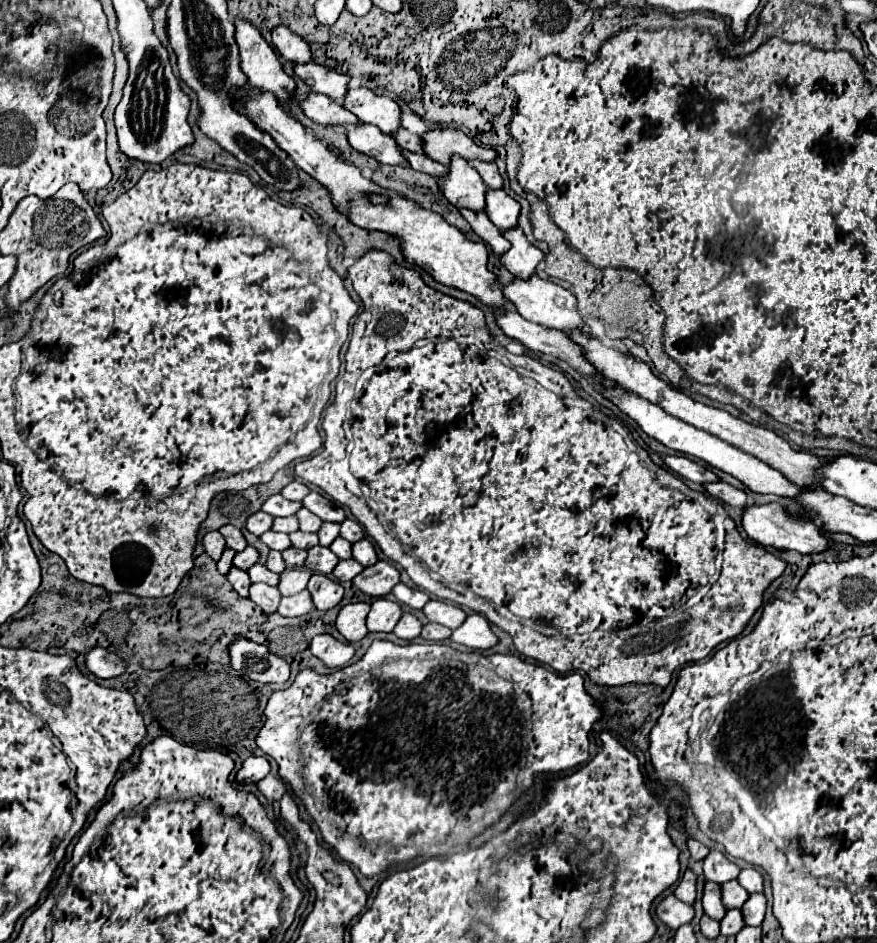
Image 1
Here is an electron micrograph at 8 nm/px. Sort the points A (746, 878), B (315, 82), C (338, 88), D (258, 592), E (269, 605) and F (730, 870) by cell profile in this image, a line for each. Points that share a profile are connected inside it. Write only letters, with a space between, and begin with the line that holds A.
A
B C
D E
F

